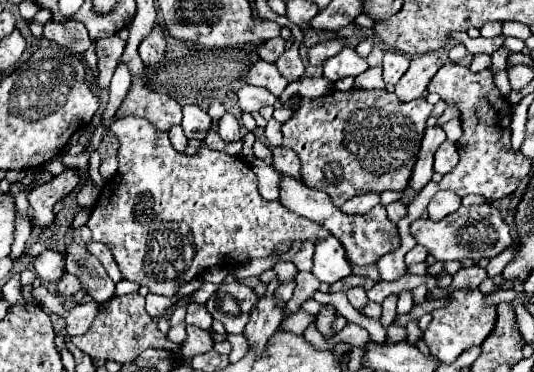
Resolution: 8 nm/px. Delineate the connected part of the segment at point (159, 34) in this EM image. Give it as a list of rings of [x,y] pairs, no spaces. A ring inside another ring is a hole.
[[[155,24],[155,30],[149,34],[149,38],[145,38],[139,44],[139,56],[147,66],[163,64],[163,60],[165,60],[165,38],[163,38],[163,30],[159,24]]]

